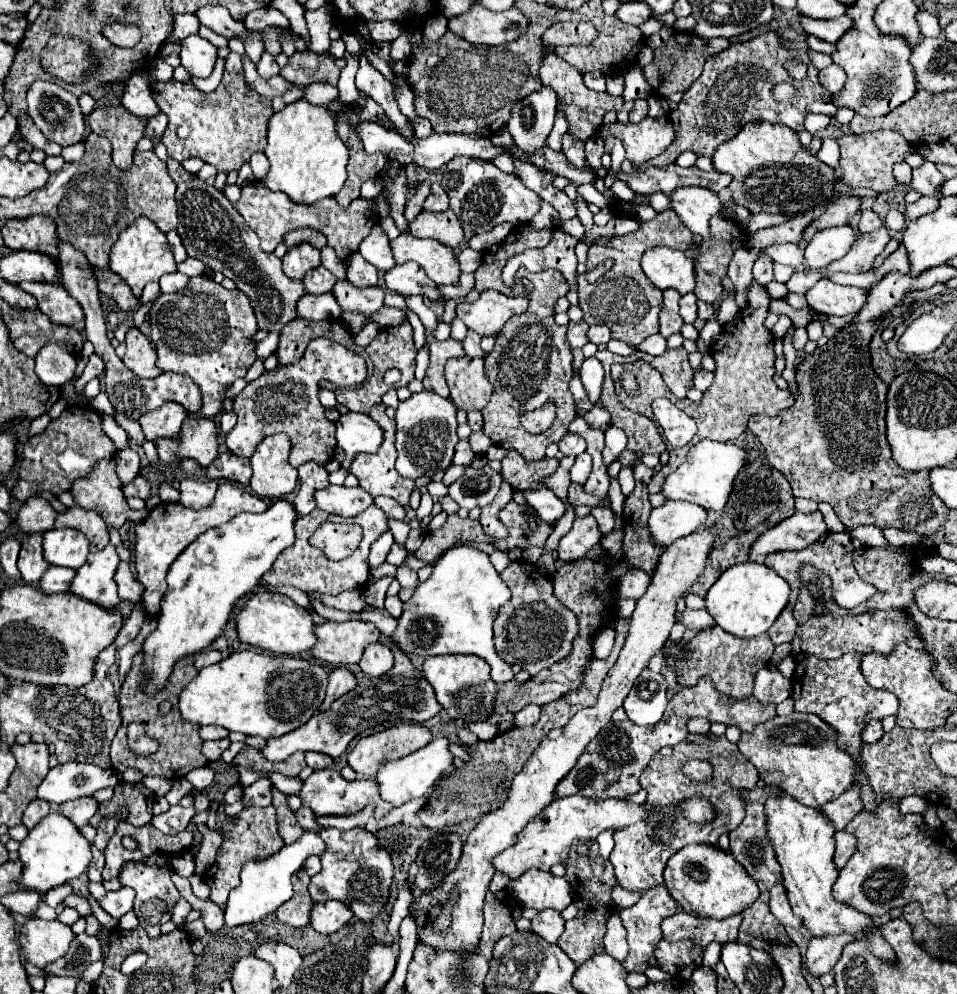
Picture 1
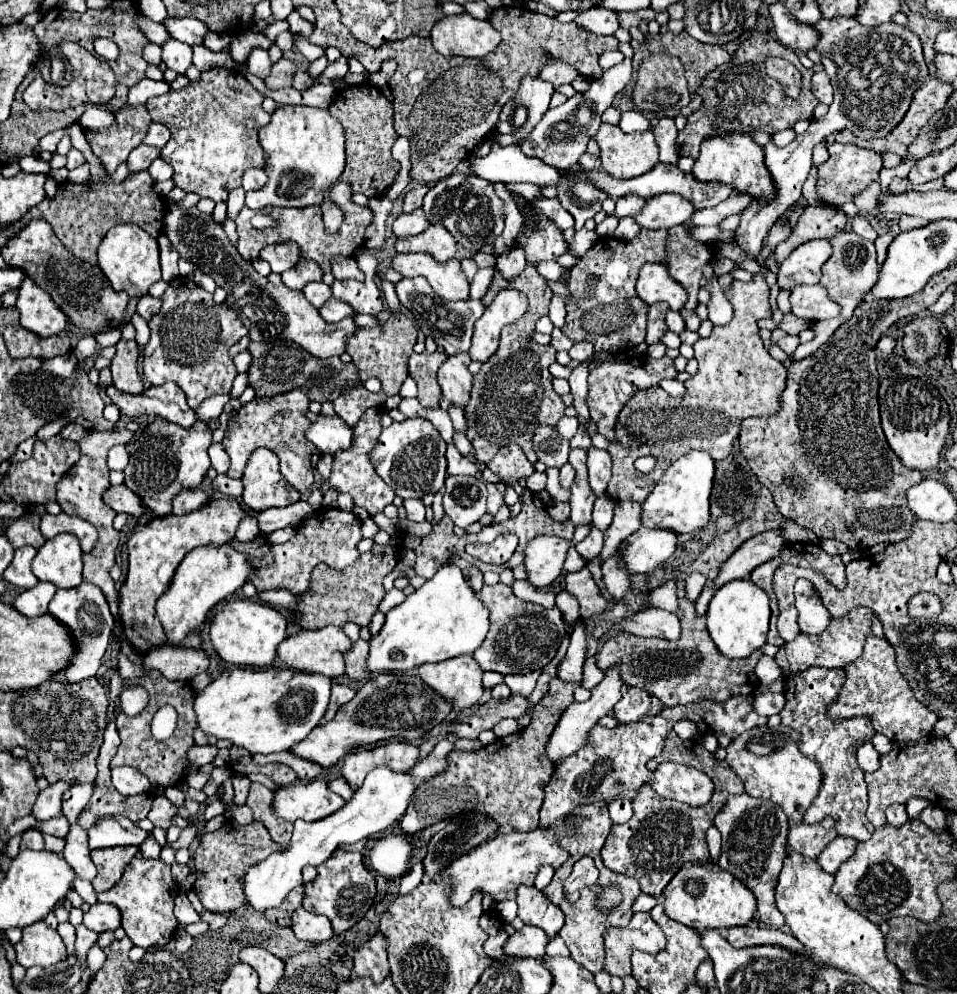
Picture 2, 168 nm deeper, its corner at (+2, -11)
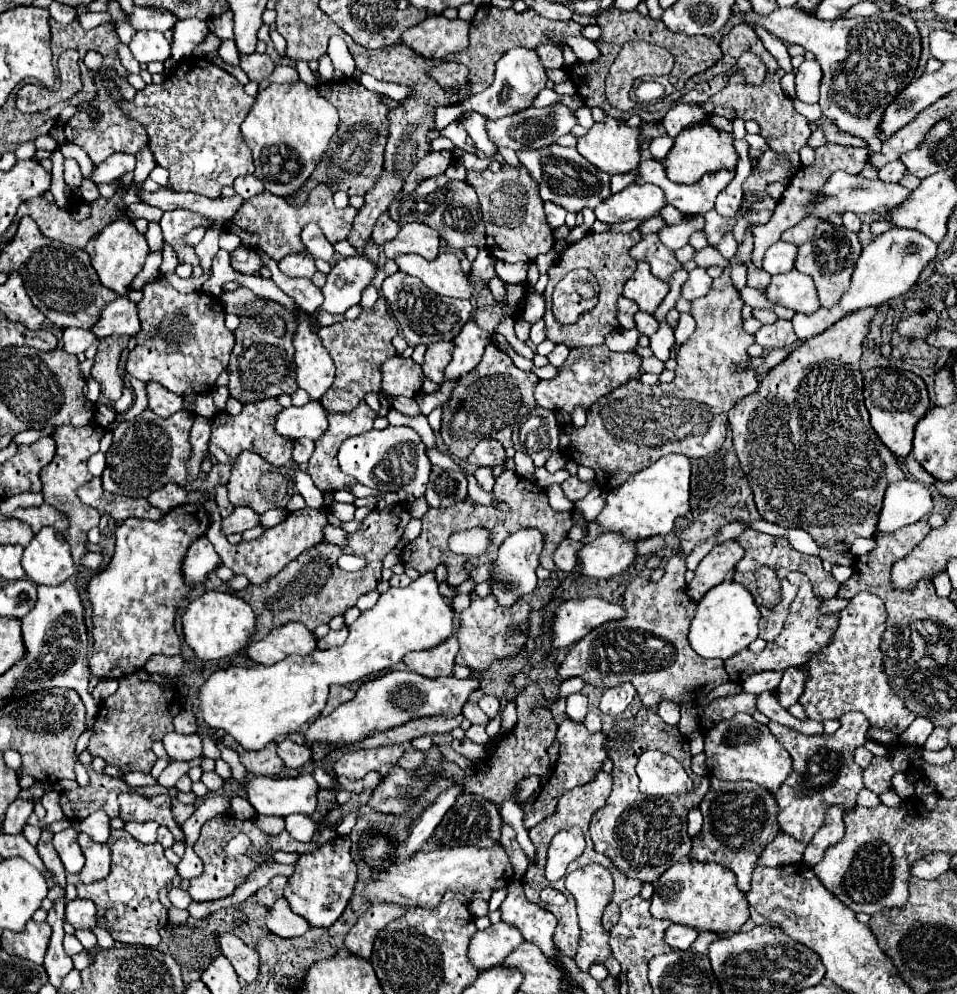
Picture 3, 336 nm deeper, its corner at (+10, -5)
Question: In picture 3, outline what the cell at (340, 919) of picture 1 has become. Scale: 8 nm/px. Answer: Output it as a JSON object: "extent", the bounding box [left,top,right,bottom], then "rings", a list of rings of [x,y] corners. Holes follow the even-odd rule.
{"extent":[267,899,311,939],"rings":[[[279,899],[273,905],[273,909],[267,913],[267,927],[271,929],[271,933],[275,933],[279,937],[289,937],[289,939],[301,937],[311,929],[309,921],[305,921],[305,917],[299,917],[297,913],[293,913],[285,899]]]}

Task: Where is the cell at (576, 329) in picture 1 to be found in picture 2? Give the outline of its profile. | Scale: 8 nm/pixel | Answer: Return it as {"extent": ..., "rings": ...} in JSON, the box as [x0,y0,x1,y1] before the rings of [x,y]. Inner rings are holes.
{"extent":[551,327,573,351],"rings":[[[555,327],[551,333],[551,347],[555,347],[557,351],[569,351],[573,347],[573,341],[569,341],[569,337],[565,337],[561,329]]]}

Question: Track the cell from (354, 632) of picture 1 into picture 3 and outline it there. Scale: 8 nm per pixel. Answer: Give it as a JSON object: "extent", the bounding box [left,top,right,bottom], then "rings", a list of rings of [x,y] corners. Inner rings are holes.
{"extent":[247,623,317,665],"rings":[[[289,623],[273,629],[265,639],[249,645],[247,655],[263,665],[273,665],[289,655],[311,655],[317,651],[317,637],[301,623]]]}

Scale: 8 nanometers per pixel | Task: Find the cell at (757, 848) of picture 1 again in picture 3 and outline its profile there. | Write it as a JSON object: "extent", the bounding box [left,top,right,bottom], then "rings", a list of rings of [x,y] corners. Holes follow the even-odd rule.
{"extent":[691,777,779,893],"rings":[[[711,777],[711,791],[705,795],[705,801],[699,805],[703,813],[703,831],[699,837],[693,839],[693,853],[691,859],[697,861],[715,861],[727,869],[731,869],[737,875],[737,887],[741,893],[751,891],[751,877],[757,867],[759,855],[769,845],[779,829],[777,821],[777,801],[759,785],[753,785],[749,781],[721,781],[717,777]]]}

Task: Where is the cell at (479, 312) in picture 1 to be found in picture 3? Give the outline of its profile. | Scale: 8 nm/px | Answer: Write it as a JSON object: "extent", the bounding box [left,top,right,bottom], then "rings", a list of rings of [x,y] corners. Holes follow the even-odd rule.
{"extent":[445,317,490,381],"rings":[[[471,317],[465,323],[465,329],[461,329],[461,333],[453,339],[455,351],[453,351],[451,363],[445,369],[445,379],[449,381],[453,377],[461,377],[461,375],[469,373],[481,361],[487,341],[490,340],[489,333],[485,333]]]}

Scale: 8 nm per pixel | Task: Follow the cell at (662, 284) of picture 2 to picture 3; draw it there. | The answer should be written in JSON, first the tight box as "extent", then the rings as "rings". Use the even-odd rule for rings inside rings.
{"extent":[623,261,669,313],"rings":[[[639,261],[633,277],[627,281],[623,295],[627,299],[633,299],[641,311],[645,313],[655,313],[659,303],[665,299],[669,293],[669,285],[661,279],[657,279],[651,273],[651,267],[647,261]]]}

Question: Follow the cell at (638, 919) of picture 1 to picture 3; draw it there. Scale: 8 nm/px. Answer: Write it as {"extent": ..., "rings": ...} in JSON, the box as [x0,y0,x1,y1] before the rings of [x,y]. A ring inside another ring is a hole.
{"extent":[565,865,613,971],"rings":[[[587,865],[567,875],[565,887],[577,901],[577,913],[579,913],[579,925],[581,925],[581,941],[579,941],[579,951],[575,961],[583,971],[589,971],[593,963],[605,963],[611,957],[609,933],[601,925],[601,915],[613,897],[613,877],[611,877],[611,871],[603,865]]]}

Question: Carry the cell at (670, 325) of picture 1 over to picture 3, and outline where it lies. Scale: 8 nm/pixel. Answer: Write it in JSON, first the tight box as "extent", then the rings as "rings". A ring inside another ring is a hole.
{"extent":[617,297,639,329],"rings":[[[621,297],[621,301],[617,301],[617,319],[621,323],[623,329],[635,329],[635,313],[639,311],[637,303],[629,301],[627,297]]]}

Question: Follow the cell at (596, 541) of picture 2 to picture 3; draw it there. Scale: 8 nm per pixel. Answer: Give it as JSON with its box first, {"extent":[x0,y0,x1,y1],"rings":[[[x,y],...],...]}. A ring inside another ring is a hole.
{"extent":[553,539,585,573],"rings":[[[565,539],[559,547],[557,547],[557,553],[553,557],[553,561],[557,563],[557,567],[565,573],[569,573],[573,567],[575,567],[575,561],[577,561],[577,551],[583,547],[585,543],[583,541],[573,541],[573,539]]]}

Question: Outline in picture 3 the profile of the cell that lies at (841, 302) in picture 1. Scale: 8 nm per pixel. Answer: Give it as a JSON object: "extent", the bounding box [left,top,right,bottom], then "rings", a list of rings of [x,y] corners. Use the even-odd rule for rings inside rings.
{"extent":[767,269,821,313],"rings":[[[797,269],[773,275],[771,285],[767,287],[767,297],[797,313],[815,313],[821,307],[813,279],[805,277],[805,273],[799,273]]]}

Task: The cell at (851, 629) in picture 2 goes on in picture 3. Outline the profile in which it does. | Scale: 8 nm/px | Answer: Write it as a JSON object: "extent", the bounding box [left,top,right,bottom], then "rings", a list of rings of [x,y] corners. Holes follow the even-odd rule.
{"extent":[725,571,841,683],"rings":[[[793,571],[787,575],[787,579],[799,587],[799,593],[795,597],[795,601],[791,603],[791,613],[789,613],[789,619],[785,623],[785,629],[783,633],[777,637],[777,641],[773,643],[767,643],[767,647],[761,651],[761,653],[753,653],[749,649],[743,649],[741,653],[737,653],[735,657],[731,657],[729,661],[725,661],[725,669],[731,677],[733,683],[741,683],[745,681],[749,675],[753,673],[761,673],[761,671],[783,671],[787,667],[801,667],[805,665],[813,655],[817,655],[821,649],[825,649],[831,641],[833,641],[833,635],[837,631],[837,625],[839,625],[839,617],[841,617],[841,611],[837,613],[823,613],[821,611],[821,605],[825,603],[823,599],[819,601],[815,595],[813,595],[813,585],[809,581],[809,577],[805,577],[805,573],[799,573],[799,571]]]}

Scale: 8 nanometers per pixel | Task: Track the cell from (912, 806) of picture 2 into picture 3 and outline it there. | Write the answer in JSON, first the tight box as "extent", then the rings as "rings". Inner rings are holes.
{"extent":[893,775,915,799],"rings":[[[895,775],[893,777],[893,791],[901,797],[901,799],[909,799],[909,797],[915,797],[915,783],[911,783],[905,775]]]}

